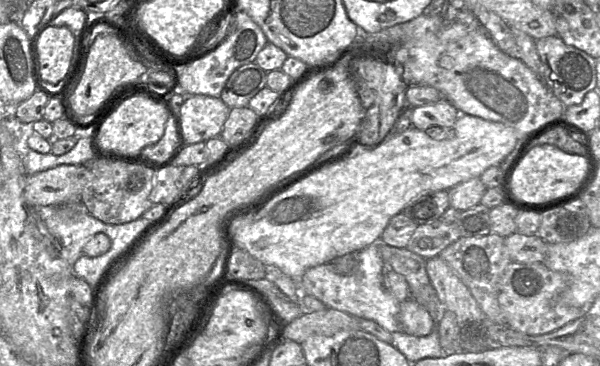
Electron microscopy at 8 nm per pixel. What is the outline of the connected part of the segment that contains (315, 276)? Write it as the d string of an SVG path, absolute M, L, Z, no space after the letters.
M377 244L358 251L358 264L350 274L335 271L334 261L309 268L297 282L302 294L311 295L333 308L349 315L373 320L387 331L399 332L402 327L398 321L399 302L383 285L384 262Z

